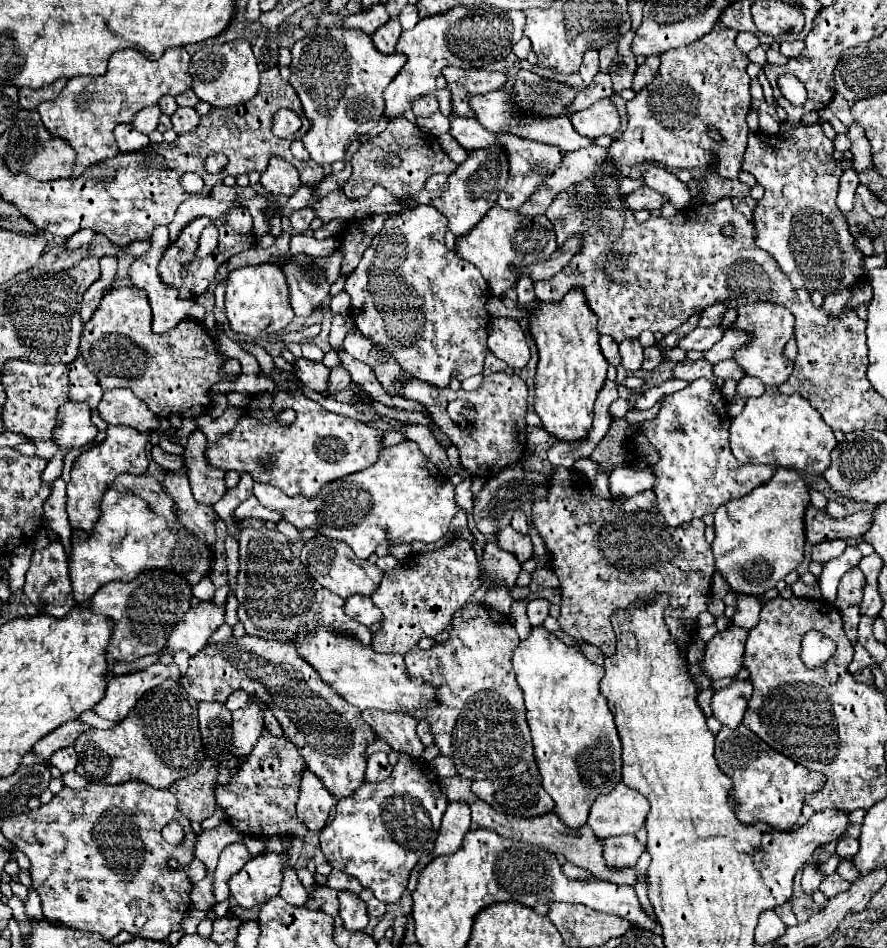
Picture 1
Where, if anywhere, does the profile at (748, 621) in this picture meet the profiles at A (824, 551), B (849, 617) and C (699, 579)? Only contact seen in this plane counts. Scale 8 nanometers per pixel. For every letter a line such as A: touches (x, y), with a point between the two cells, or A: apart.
A: apart
B: apart
C: apart

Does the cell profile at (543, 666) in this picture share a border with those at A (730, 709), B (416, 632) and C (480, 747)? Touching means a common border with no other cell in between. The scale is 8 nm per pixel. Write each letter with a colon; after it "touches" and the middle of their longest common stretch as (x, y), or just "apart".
A: apart
B: apart
C: touches (523, 701)

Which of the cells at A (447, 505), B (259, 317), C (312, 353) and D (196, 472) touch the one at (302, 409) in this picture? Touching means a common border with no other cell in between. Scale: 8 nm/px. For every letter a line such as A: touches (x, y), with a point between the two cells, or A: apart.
A: touches (322, 485)
B: apart
C: apart
D: touches (208, 460)

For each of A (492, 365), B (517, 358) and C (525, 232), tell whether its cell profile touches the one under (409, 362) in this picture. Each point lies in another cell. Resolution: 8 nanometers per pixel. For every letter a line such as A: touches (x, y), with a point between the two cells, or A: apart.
A: touches (483, 360)
B: touches (486, 333)
C: touches (477, 269)

